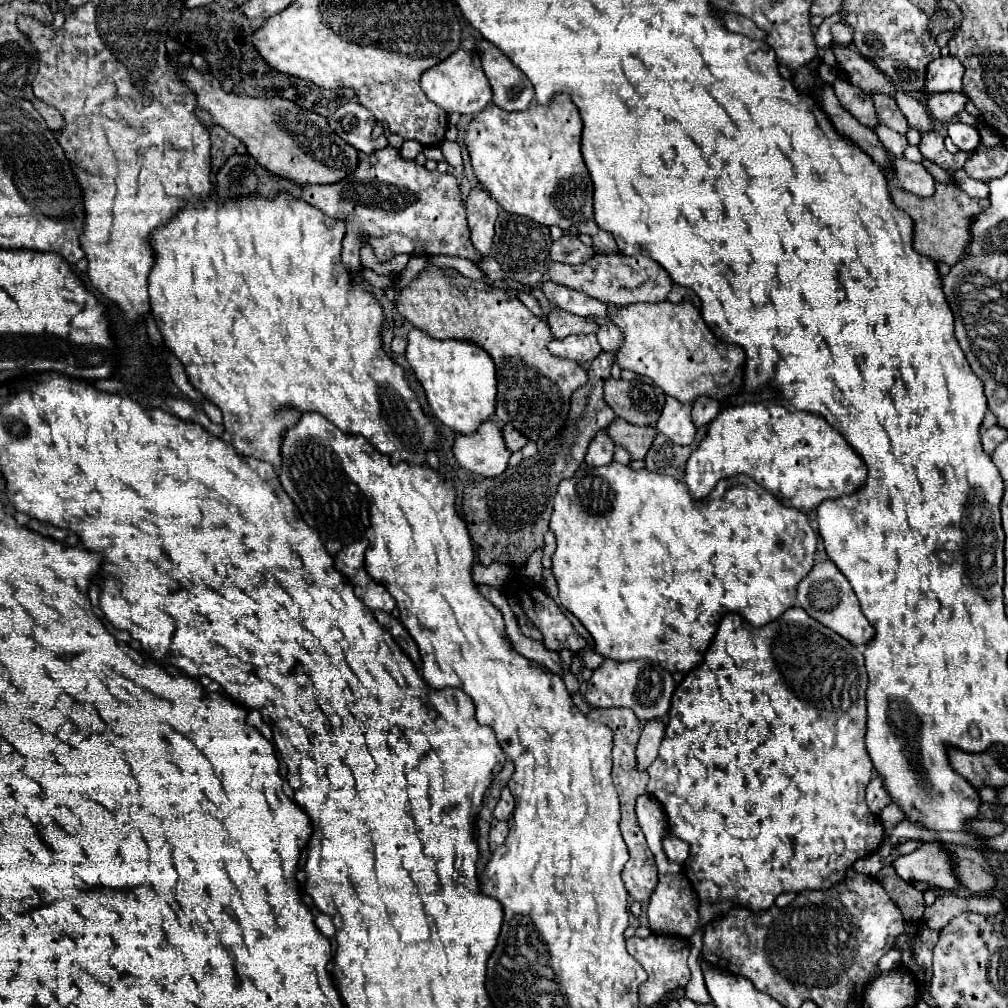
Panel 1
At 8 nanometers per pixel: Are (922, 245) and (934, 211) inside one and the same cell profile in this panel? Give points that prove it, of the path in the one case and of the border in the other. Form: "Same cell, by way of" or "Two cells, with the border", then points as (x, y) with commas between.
Same cell, by way of (926, 228)

